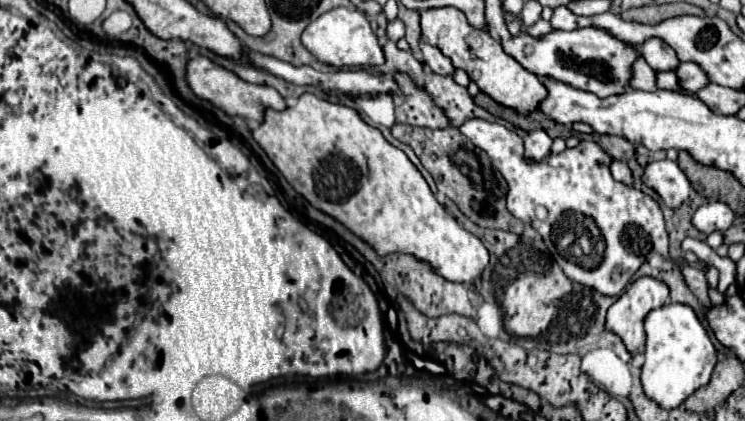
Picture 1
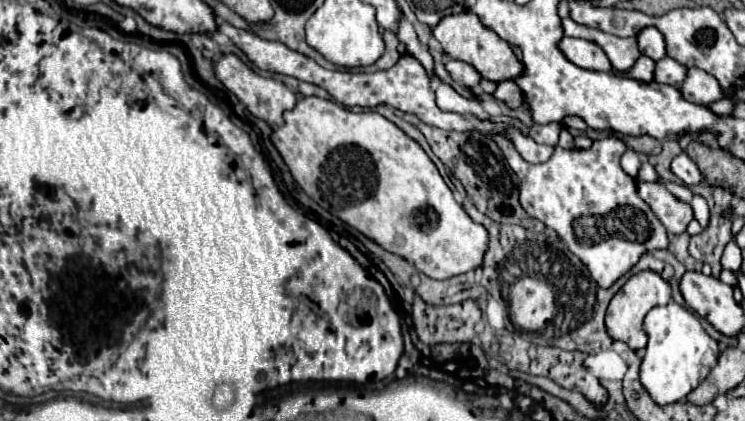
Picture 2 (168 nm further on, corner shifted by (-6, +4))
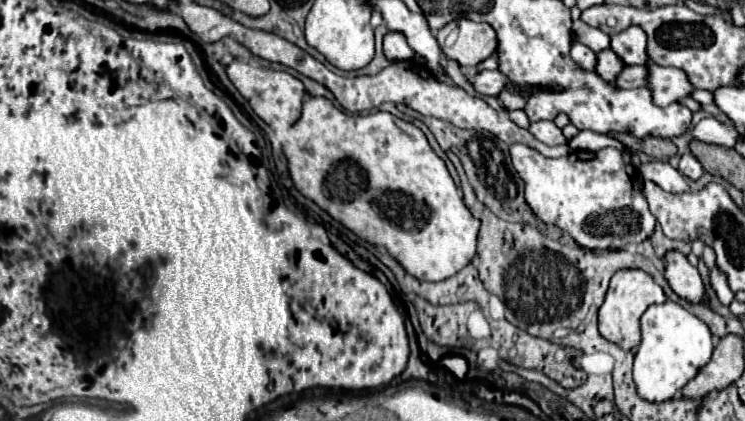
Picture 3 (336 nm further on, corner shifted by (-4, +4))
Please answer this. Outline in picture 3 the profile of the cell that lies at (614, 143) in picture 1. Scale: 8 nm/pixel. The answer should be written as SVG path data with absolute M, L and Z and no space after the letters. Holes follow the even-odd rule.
M647 137L647 139L637 139L637 145L635 145L639 151L643 151L645 155L649 157L655 157L655 159L669 159L671 155L677 153L675 145L669 141L669 139L661 139L661 137Z

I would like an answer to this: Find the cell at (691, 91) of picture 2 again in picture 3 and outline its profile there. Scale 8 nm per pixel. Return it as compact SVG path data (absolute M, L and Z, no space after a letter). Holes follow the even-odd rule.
M647 63L649 69L653 69L653 77L649 77L649 89L653 89L653 101L657 105L667 107L675 101L683 101L689 97L695 87L689 81L687 73L677 67L659 67L655 63Z

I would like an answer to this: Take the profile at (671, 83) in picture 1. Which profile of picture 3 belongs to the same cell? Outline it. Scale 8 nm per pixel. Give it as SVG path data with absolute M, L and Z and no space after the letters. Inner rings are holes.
M611 49L601 51L601 53L597 55L597 59L599 59L599 65L597 65L595 71L597 71L605 81L609 81L609 83L617 81L619 73L625 69L623 59L621 59L619 55L615 55Z

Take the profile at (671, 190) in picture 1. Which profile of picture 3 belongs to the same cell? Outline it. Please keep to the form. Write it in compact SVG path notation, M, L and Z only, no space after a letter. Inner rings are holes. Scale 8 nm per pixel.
M689 153L681 155L681 161L679 161L679 171L681 171L685 177L693 179L693 181L697 181L697 179L703 175L703 167L701 167L701 163L699 163L693 155L689 155Z

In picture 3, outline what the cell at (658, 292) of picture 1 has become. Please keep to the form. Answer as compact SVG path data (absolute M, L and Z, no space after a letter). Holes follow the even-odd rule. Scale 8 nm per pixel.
M641 269L617 271L609 283L605 303L599 309L599 333L607 341L611 341L611 343L615 343L627 351L635 349L641 343L639 317L645 313L645 309L649 305L662 304L666 299L663 289L653 281L653 277L649 273L645 273Z

